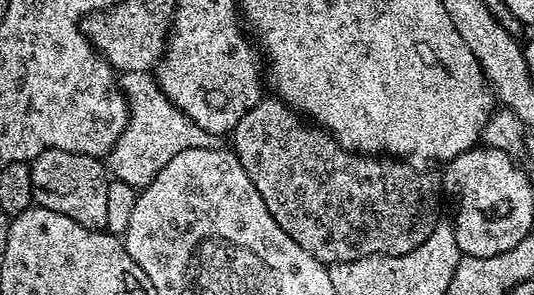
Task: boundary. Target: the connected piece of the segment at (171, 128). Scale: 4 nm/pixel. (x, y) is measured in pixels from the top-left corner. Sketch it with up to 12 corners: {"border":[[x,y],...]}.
{"border":[[150,71],[123,72],[124,133],[111,176],[147,187],[184,149],[212,136]]}

